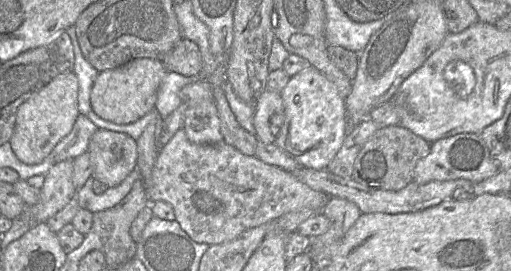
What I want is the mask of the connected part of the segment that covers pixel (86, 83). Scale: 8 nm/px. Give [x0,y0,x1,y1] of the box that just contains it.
[66,26,113,124]

